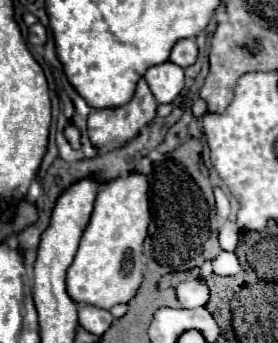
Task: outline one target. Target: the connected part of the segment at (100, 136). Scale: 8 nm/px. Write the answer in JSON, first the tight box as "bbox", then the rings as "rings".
{"bbox":[88,79,156,147],"rings":[[[144,79],[138,81],[130,103],[116,109],[98,109],[88,117],[88,135],[96,147],[114,139],[128,139],[142,131],[156,115],[156,99]]]}

